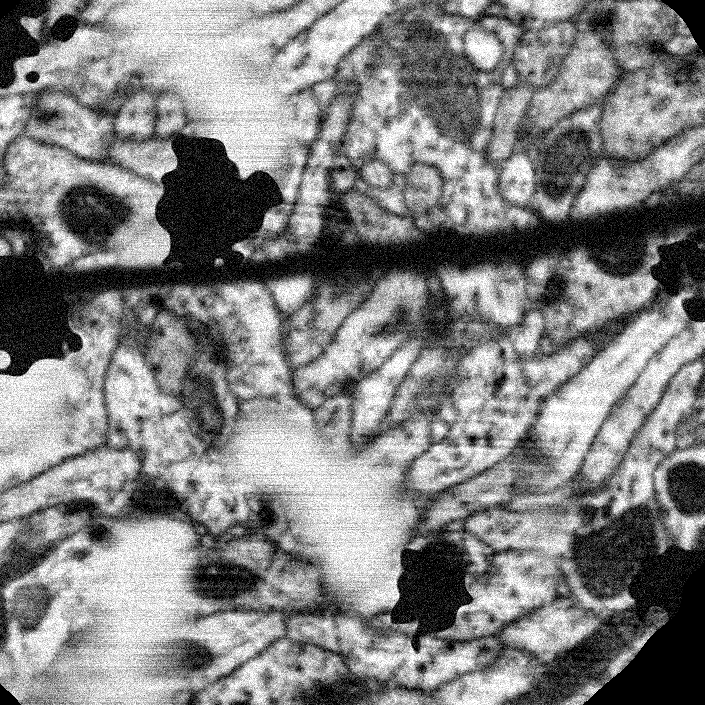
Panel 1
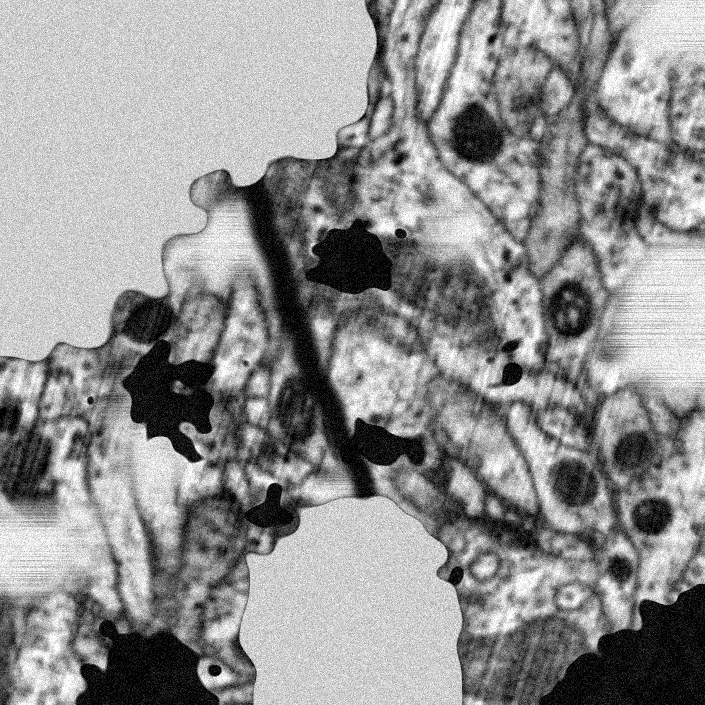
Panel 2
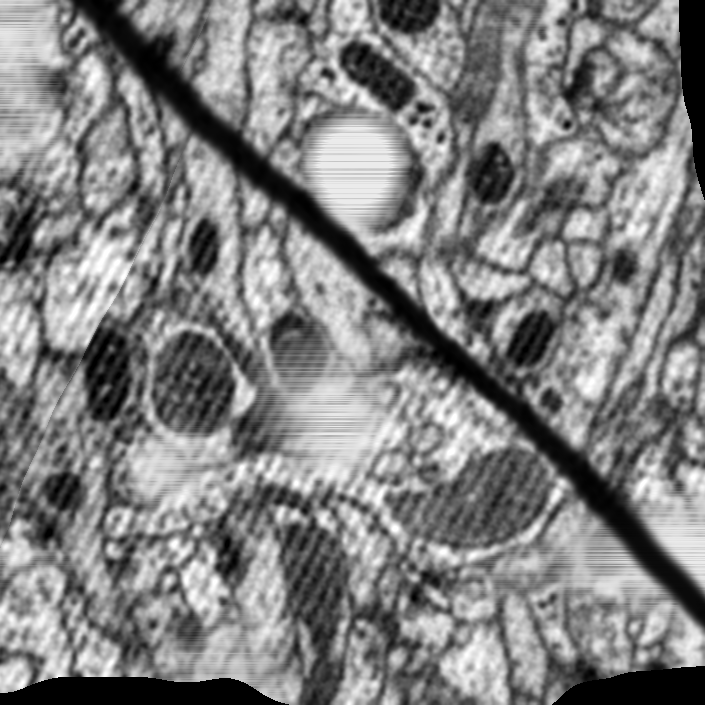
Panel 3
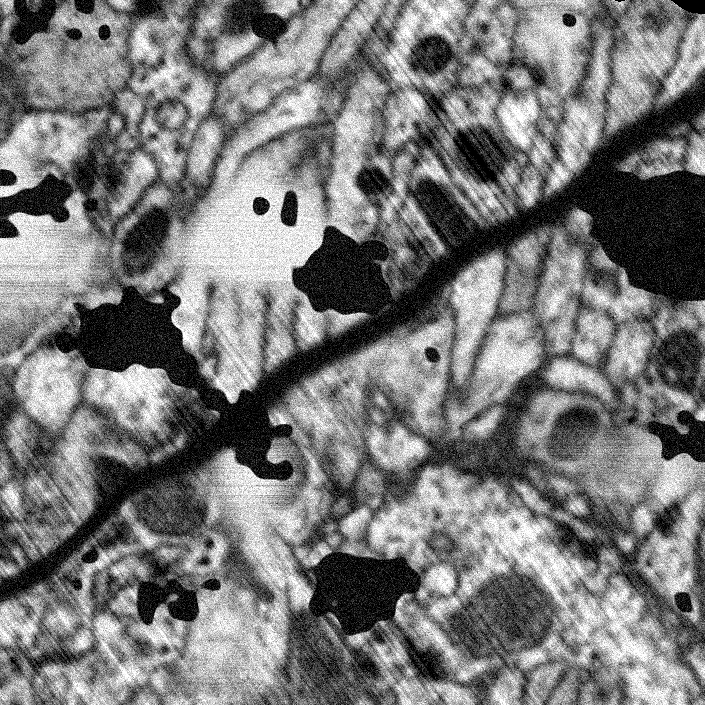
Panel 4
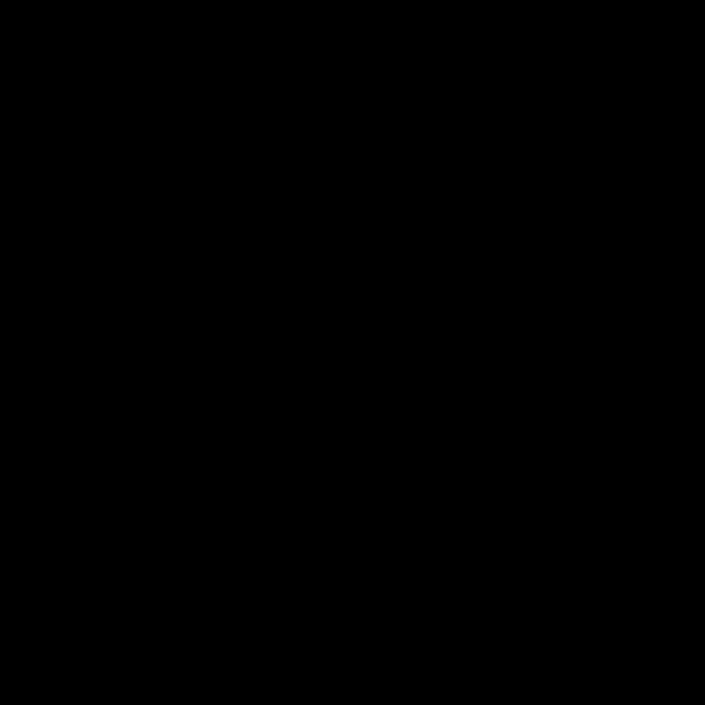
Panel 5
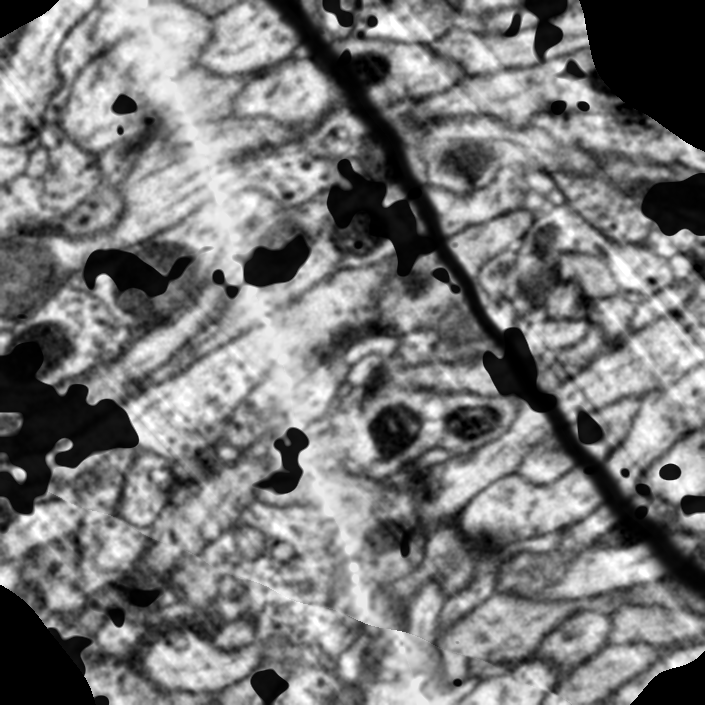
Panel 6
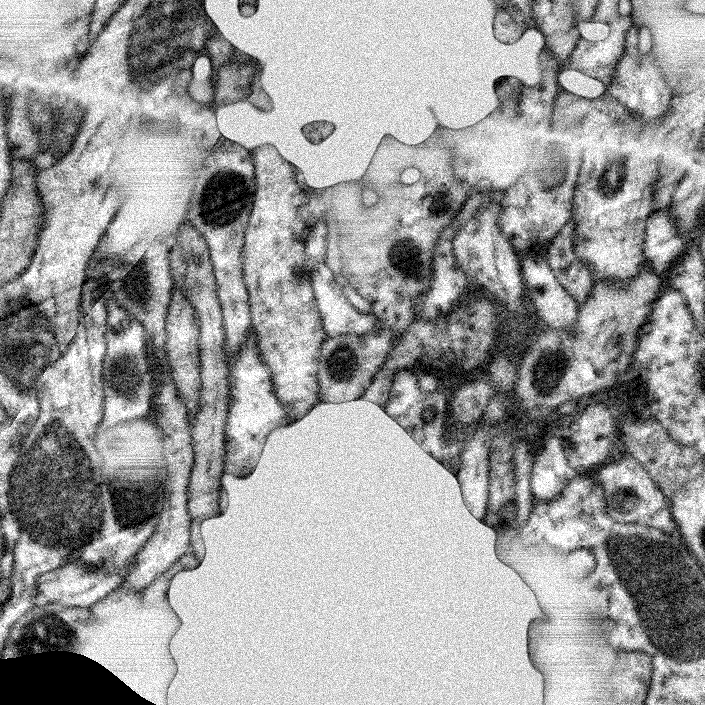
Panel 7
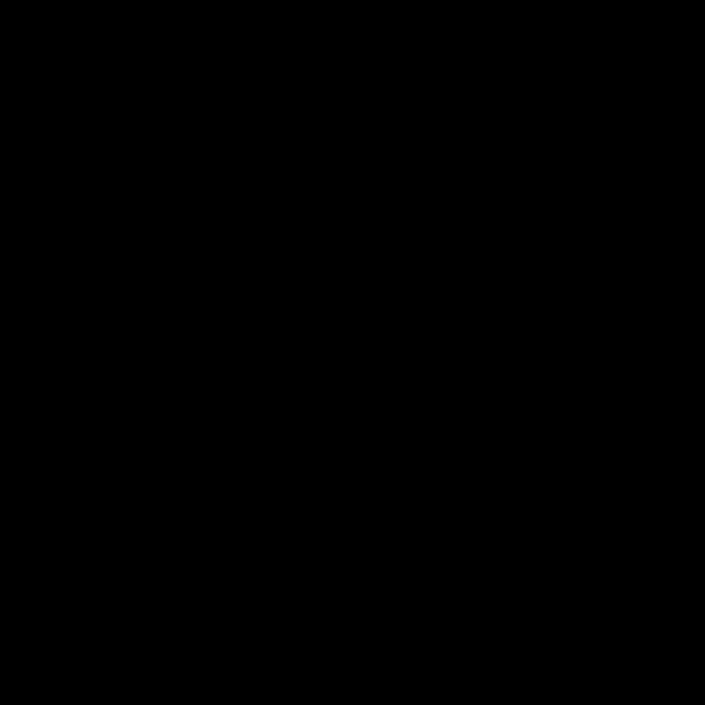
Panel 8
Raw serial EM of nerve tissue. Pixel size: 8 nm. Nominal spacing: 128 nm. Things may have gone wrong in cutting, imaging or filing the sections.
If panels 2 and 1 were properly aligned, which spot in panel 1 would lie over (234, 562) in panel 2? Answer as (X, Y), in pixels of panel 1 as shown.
(571, 327)

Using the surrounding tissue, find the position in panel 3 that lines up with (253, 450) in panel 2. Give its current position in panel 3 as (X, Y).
(162, 292)

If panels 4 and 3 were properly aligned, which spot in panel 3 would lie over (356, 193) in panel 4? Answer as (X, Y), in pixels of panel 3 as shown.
(276, 70)

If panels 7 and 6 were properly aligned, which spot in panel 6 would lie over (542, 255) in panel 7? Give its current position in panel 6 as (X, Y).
(473, 536)

